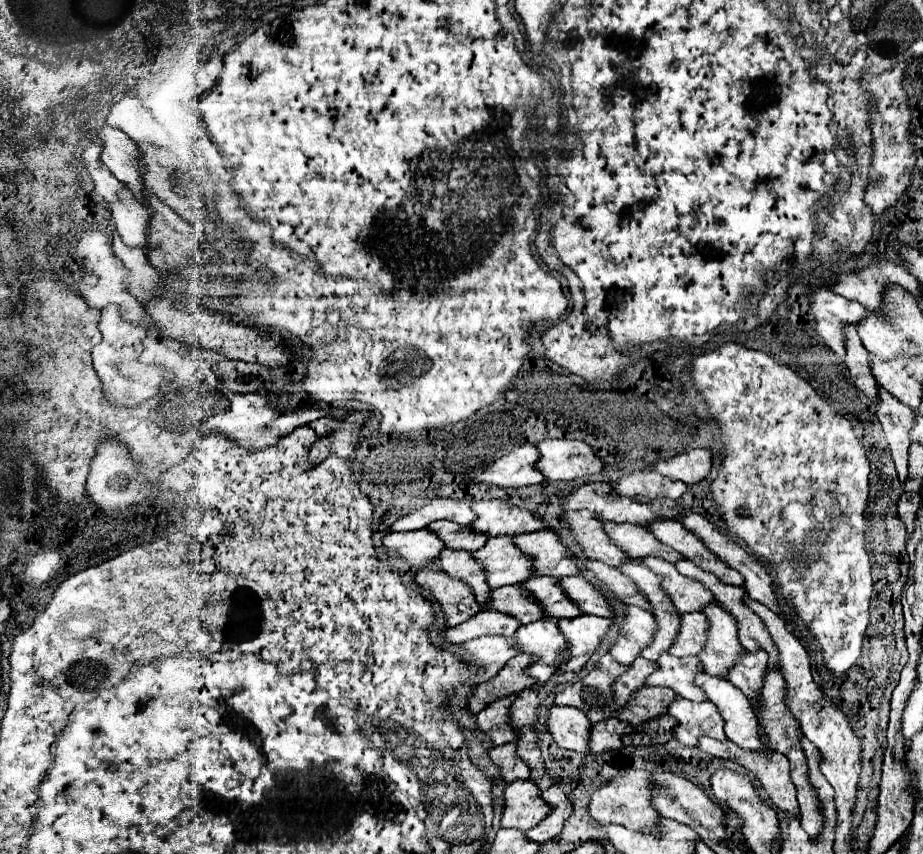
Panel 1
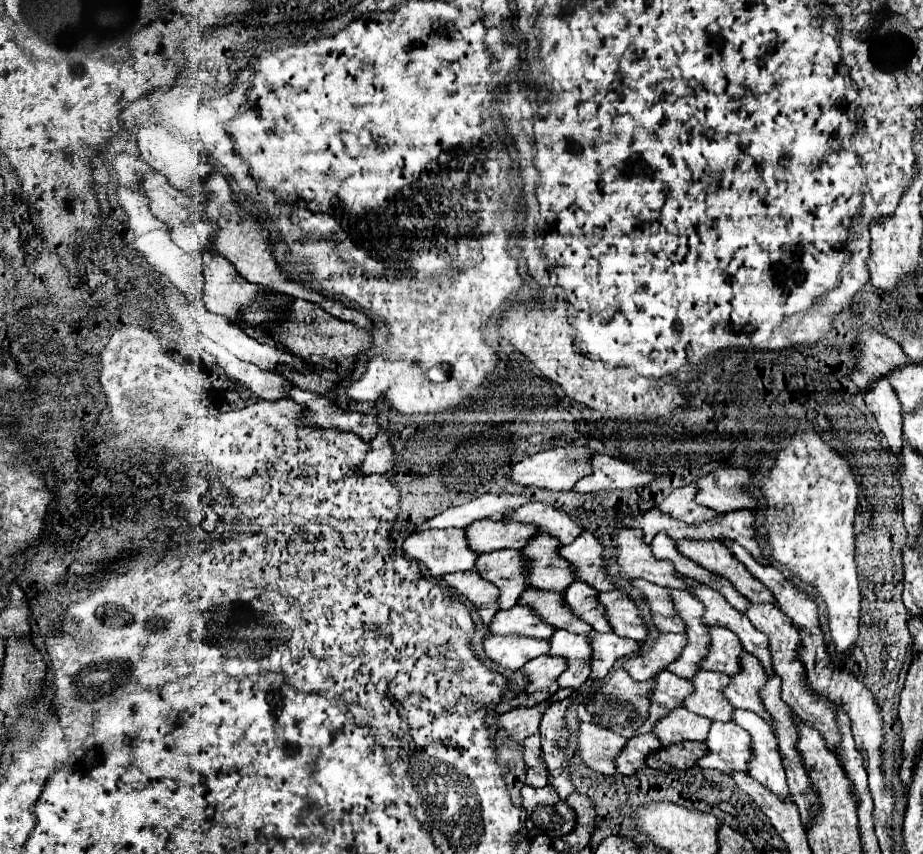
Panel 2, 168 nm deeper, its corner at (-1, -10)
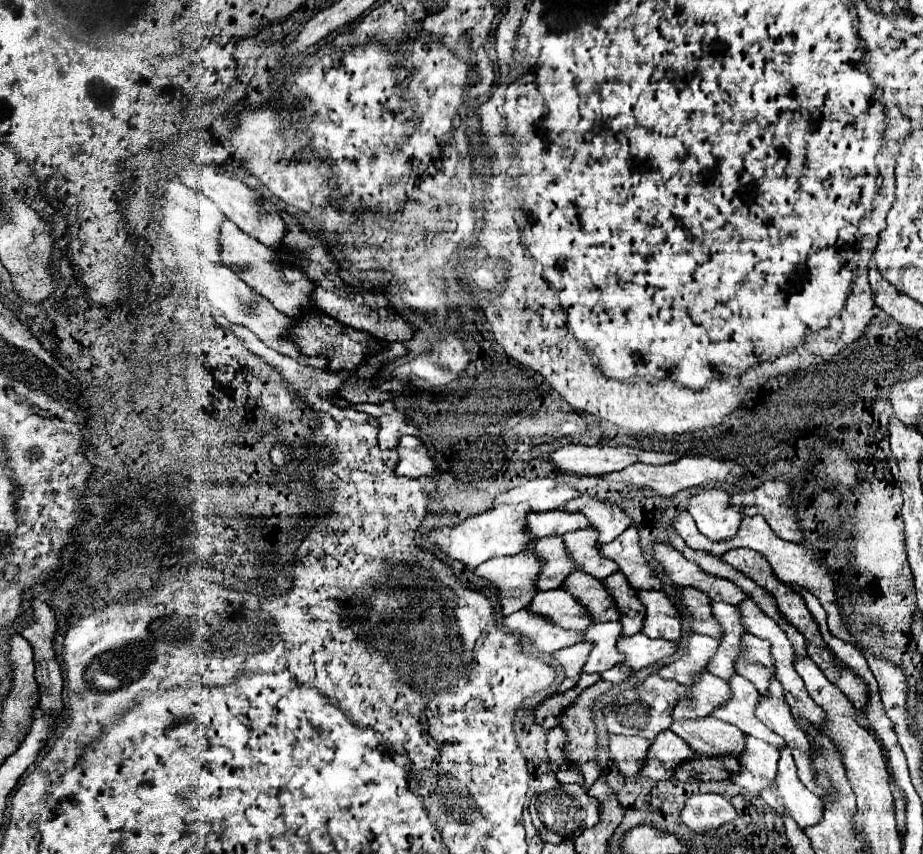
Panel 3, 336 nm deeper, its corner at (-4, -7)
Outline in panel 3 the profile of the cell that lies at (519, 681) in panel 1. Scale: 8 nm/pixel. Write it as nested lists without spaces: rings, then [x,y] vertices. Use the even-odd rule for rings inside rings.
[[[577,643],[577,645],[571,645],[571,647],[551,653],[551,657],[559,661],[559,665],[565,673],[565,679],[557,687],[557,693],[563,693],[577,683],[577,679],[581,677],[581,667],[585,665],[585,659],[589,655],[589,647],[591,647],[591,643]]]

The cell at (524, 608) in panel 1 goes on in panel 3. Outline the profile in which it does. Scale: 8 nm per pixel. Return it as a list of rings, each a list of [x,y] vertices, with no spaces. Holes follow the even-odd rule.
[[[575,571],[565,579],[561,589],[571,593],[585,607],[585,611],[589,611],[589,617],[593,623],[617,621],[617,611],[613,611],[609,597],[605,595],[605,591],[601,591],[599,579],[593,579],[583,571]]]

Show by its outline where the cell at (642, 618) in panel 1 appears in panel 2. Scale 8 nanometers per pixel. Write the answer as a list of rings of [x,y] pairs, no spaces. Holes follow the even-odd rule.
[[[660,634],[656,646],[648,654],[628,658],[624,670],[638,682],[652,680],[654,674],[666,670],[668,662],[682,654],[682,646],[686,646],[686,634]]]

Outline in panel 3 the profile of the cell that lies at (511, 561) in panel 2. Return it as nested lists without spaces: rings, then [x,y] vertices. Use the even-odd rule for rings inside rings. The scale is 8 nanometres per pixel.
[[[545,537],[527,545],[527,553],[537,555],[541,561],[541,573],[537,575],[537,591],[557,589],[565,581],[565,575],[573,573],[575,567],[569,563],[569,555],[565,555],[561,537]]]

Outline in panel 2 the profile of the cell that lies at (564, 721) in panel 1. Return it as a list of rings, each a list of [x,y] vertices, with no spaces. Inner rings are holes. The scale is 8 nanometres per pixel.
[[[580,722],[580,756],[586,766],[592,770],[604,774],[604,776],[616,776],[616,762],[618,754],[622,752],[622,746],[626,746],[626,738],[620,734],[614,734],[612,730],[606,730],[602,726]]]

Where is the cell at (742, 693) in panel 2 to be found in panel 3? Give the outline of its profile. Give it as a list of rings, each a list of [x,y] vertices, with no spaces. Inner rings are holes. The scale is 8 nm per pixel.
[[[771,679],[769,693],[759,697],[755,715],[769,729],[773,729],[777,735],[781,735],[785,739],[787,747],[791,747],[791,751],[793,751],[793,759],[795,759],[801,783],[805,787],[809,787],[813,793],[817,793],[817,797],[821,797],[823,795],[821,787],[817,787],[813,783],[813,767],[809,767],[809,745],[805,739],[805,733],[797,727],[797,723],[793,723],[791,709],[783,699],[781,683],[777,683],[777,679]]]

